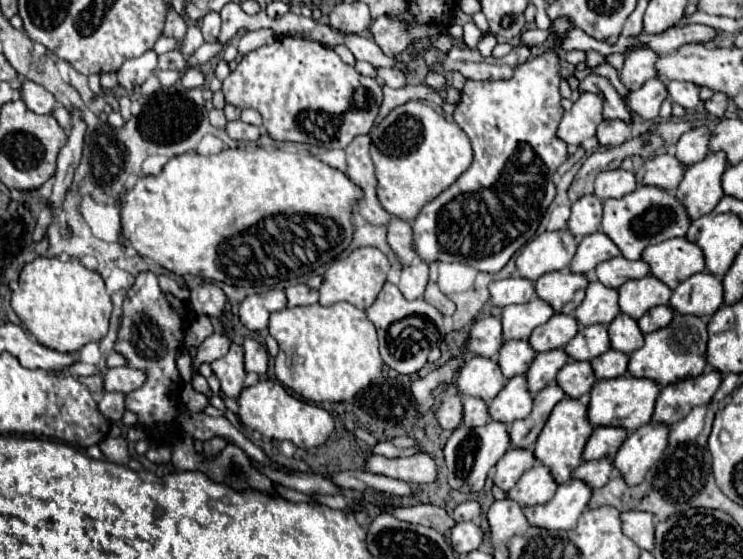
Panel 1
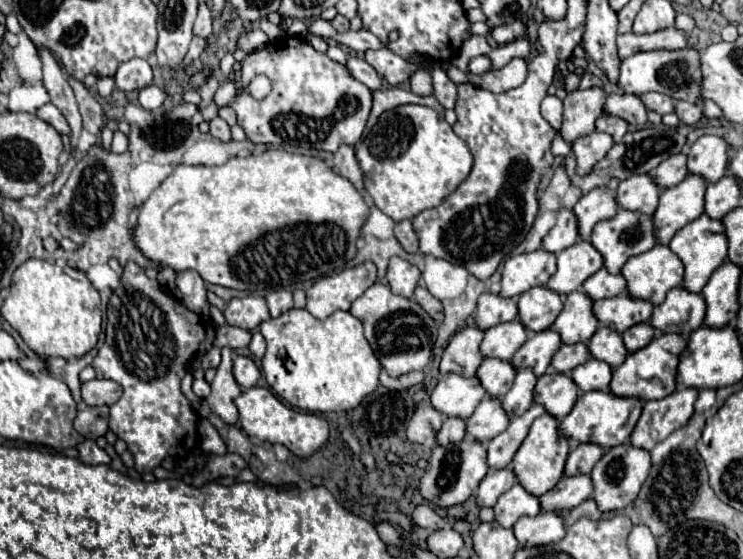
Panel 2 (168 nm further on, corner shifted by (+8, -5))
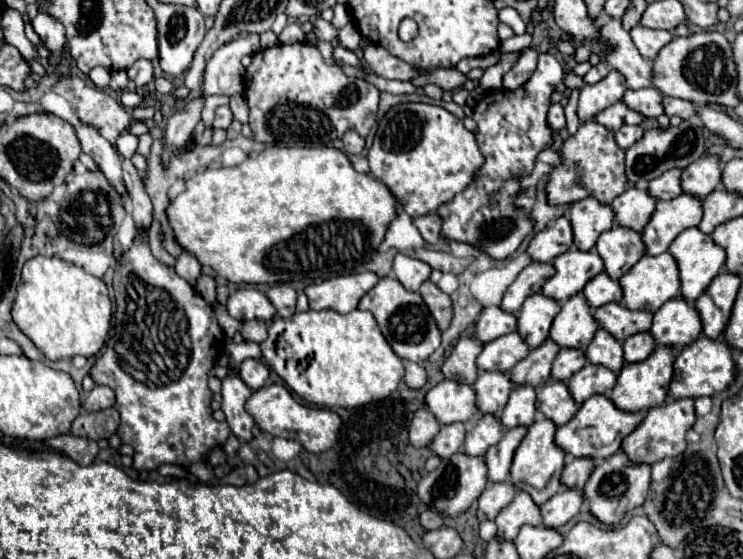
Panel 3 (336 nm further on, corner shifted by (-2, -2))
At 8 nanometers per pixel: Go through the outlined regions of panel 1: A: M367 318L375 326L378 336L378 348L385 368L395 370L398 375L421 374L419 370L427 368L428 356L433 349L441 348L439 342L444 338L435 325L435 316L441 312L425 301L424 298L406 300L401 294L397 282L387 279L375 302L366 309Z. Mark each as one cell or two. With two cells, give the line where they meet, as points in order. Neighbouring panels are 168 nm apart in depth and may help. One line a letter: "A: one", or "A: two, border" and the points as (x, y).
A: one

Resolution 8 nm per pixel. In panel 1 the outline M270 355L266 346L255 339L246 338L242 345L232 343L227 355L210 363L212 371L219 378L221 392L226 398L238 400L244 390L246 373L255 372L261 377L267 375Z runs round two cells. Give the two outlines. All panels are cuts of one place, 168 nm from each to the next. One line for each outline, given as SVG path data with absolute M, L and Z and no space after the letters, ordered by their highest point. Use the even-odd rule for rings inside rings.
M246 338L242 343L244 350L245 373L255 372L261 377L267 375L270 355L266 346L255 339Z
M232 343L227 355L210 363L212 371L219 378L221 392L226 398L238 400L244 390L245 380L244 350L242 345Z

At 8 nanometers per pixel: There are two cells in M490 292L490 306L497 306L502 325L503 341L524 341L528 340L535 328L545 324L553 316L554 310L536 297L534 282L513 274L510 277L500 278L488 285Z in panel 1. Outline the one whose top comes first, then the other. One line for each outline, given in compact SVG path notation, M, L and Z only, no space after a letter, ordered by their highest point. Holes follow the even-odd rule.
M513 274L510 277L500 278L488 285L490 292L490 306L497 306L497 311L512 306L512 304L525 304L536 297L534 282Z
M538 297L525 304L512 304L501 309L498 315L503 341L528 340L533 330L548 322L553 314L553 308Z

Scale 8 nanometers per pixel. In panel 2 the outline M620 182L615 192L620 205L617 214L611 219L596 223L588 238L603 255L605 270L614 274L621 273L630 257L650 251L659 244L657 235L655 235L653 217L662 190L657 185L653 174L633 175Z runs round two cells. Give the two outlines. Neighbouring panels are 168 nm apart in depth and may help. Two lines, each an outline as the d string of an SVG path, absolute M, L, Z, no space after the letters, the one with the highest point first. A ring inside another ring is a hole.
M653 174L633 175L620 182L615 192L620 207L641 211L641 214L655 214L662 190Z
M620 207L611 219L604 219L595 224L588 239L603 255L606 271L620 274L630 257L650 251L659 244L653 217L654 215L641 214L641 211L625 210Z

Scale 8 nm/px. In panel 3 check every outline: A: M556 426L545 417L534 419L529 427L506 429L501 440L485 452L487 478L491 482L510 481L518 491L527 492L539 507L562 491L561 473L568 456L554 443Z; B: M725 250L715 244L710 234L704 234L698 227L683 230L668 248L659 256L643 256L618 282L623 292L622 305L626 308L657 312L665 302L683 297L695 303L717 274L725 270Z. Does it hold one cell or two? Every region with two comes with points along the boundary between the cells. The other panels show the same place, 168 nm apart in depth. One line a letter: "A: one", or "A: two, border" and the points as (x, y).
A: two, border (527, 427), (526, 432), (512, 454), (509, 470), (510, 480)
B: two, border (668, 251), (678, 269), (679, 295)

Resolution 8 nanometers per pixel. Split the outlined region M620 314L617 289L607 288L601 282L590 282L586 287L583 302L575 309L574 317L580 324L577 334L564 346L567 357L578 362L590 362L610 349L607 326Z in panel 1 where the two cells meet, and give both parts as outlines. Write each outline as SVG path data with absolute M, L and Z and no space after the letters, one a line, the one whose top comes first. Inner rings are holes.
M596 281L586 287L585 298L575 309L574 317L583 327L594 324L607 327L619 314L617 289Z
M580 326L577 334L564 346L567 357L578 362L590 362L610 349L606 326Z

